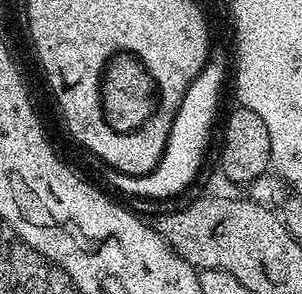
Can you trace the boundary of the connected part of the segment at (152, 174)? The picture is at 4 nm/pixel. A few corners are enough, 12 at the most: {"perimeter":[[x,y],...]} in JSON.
{"perimeter":[[211,53],[147,174],[107,169],[134,198],[174,198],[194,182],[214,126],[226,58]]}

